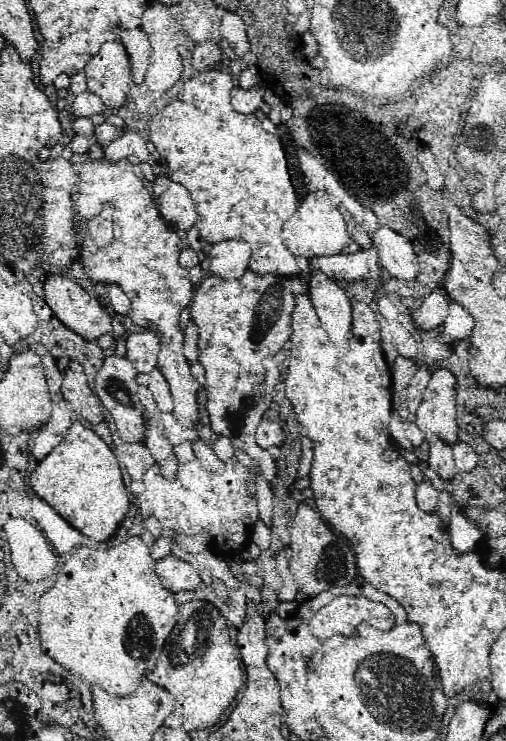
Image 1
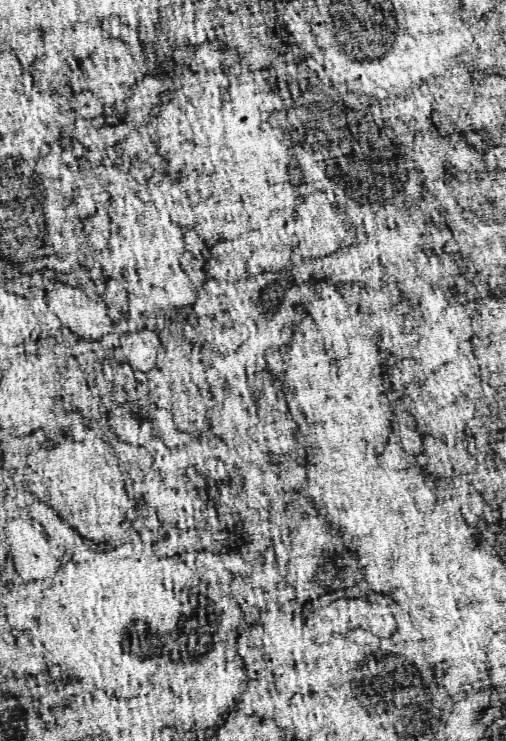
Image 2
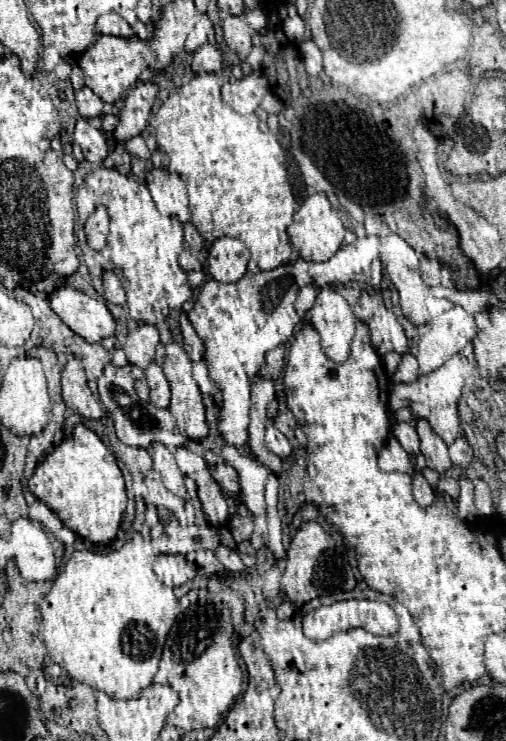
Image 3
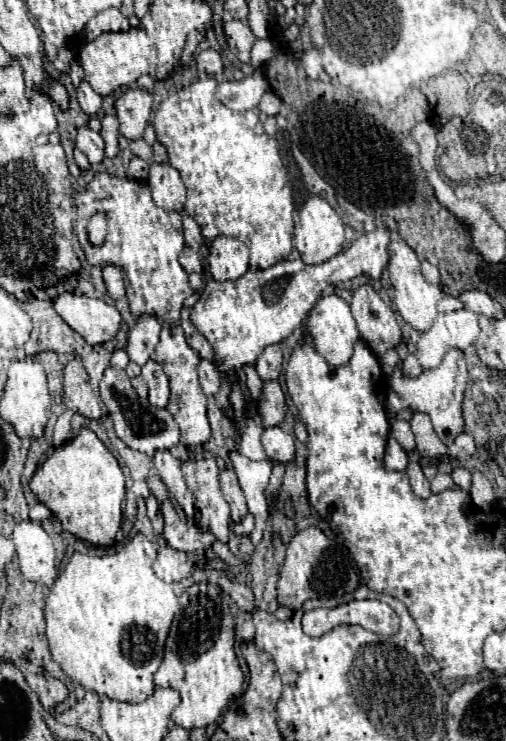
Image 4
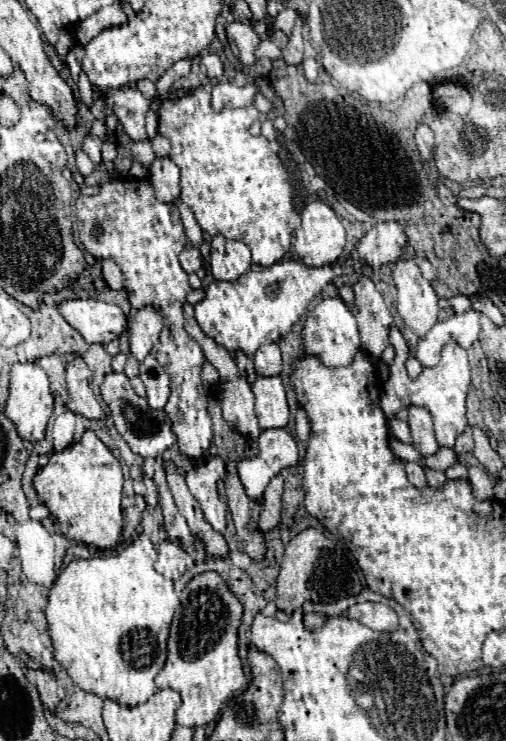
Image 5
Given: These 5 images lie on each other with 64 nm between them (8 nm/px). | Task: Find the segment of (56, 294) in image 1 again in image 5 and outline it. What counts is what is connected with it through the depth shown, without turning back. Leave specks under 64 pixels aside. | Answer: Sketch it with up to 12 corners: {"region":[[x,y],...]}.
{"region":[[100,298],[66,300],[60,312],[88,344],[126,330],[126,314]]}

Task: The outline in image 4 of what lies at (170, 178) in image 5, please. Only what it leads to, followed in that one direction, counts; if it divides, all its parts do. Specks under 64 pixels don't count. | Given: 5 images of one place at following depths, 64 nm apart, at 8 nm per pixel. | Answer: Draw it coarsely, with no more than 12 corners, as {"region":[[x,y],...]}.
{"region":[[150,164],[148,184],[164,210],[182,210],[186,188],[170,164]]}

